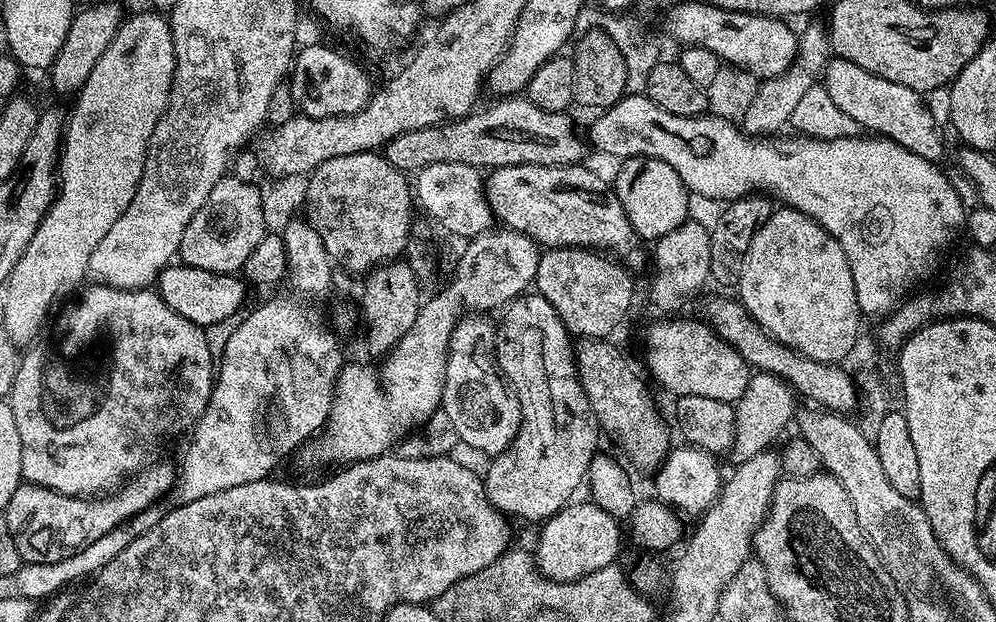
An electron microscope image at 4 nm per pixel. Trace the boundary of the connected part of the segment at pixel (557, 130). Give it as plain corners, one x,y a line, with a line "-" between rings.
500,98
489,108
481,107
458,120
435,128
410,130
385,144
382,155
405,174
415,174
434,162
462,162
481,170
505,168
508,164
580,164
586,140
576,133
568,112
551,112
534,106
527,98

